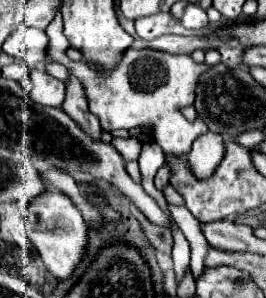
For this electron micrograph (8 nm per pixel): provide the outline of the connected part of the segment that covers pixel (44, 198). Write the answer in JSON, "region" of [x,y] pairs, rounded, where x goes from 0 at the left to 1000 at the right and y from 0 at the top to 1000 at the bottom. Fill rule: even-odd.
{"region":[[[165,634],[165,648],[128,681],[113,681],[105,721],[90,728],[90,789],[120,809],[128,836],[158,862],[165,896],[218,936],[256,936],[316,856],[323,748],[278,674],[233,641]]]}

